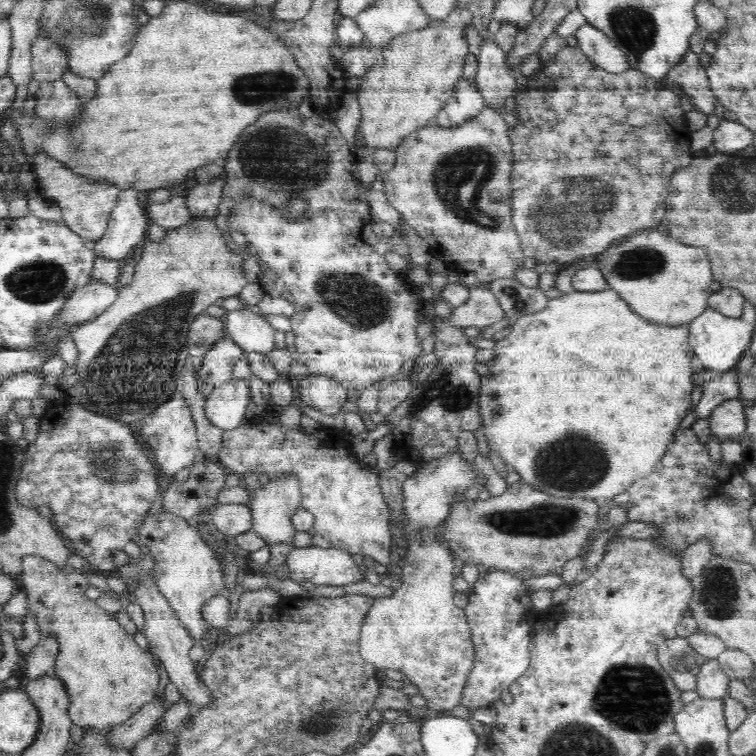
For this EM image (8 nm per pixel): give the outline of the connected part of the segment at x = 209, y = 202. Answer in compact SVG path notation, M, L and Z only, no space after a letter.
M218 177L209 185L197 184L185 196L191 218L213 218L221 203L225 177Z

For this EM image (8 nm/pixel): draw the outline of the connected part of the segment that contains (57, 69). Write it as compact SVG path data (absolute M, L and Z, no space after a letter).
M39 34L31 46L32 79L48 82L62 79L67 71L67 54L51 38Z

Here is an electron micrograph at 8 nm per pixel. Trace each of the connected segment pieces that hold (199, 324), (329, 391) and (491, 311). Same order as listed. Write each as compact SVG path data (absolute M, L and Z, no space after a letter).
M198 315L190 324L187 334L189 355L202 359L212 344L225 337L224 320L219 321L210 315Z
M309 375L295 381L300 385L300 397L303 404L316 408L323 414L338 414L348 400L349 389L340 382L322 375Z
M487 285L468 288L468 291L470 298L462 306L454 307L454 312L449 317L436 316L440 324L458 328L475 326L484 329L505 317L502 305Z

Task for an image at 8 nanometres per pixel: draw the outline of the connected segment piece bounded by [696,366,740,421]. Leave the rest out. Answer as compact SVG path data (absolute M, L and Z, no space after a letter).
M738 368L722 373L712 378L702 386L702 396L696 406L696 419L698 421L710 420L712 412L726 400L738 399Z

